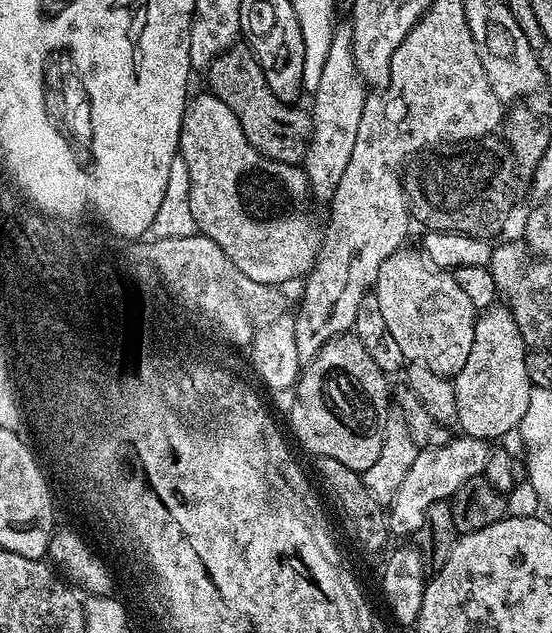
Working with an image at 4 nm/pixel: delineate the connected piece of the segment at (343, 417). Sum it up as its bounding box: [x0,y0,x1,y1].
[290,333,392,472]

